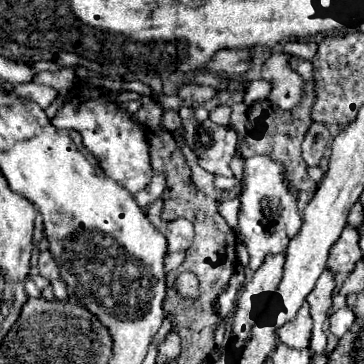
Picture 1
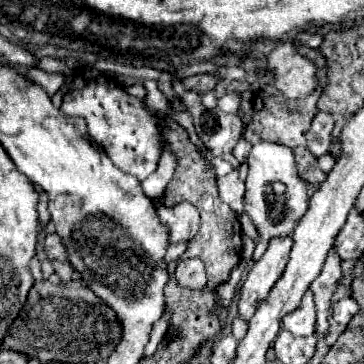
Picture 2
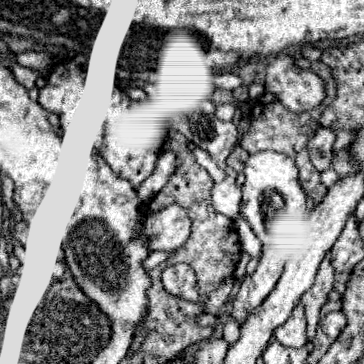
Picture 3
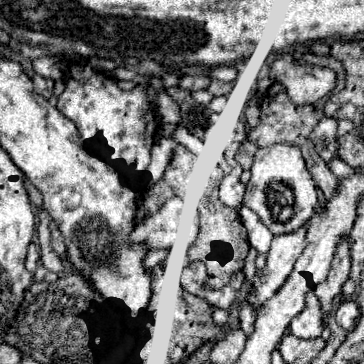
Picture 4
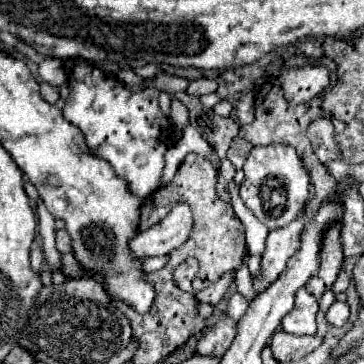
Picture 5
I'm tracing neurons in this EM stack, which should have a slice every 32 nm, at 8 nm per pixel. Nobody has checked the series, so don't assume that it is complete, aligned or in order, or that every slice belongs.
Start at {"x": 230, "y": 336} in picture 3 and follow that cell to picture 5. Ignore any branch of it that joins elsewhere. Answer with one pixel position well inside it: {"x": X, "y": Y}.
{"x": 237, "y": 306}

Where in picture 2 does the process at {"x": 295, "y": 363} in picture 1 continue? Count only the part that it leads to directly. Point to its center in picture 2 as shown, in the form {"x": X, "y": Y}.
{"x": 292, "y": 351}

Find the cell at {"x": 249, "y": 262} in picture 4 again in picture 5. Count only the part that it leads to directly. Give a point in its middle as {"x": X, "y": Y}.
{"x": 244, "y": 283}

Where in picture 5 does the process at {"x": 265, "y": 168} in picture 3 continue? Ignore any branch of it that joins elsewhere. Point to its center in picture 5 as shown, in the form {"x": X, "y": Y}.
{"x": 276, "y": 187}

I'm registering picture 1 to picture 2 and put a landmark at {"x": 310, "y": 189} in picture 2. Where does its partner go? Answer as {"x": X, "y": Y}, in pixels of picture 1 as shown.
{"x": 304, "y": 201}

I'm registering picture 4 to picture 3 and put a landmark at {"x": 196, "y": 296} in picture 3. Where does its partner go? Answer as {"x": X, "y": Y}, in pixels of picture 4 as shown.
{"x": 212, "y": 292}

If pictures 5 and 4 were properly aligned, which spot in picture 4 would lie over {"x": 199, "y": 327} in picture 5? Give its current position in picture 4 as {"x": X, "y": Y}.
{"x": 209, "y": 331}

